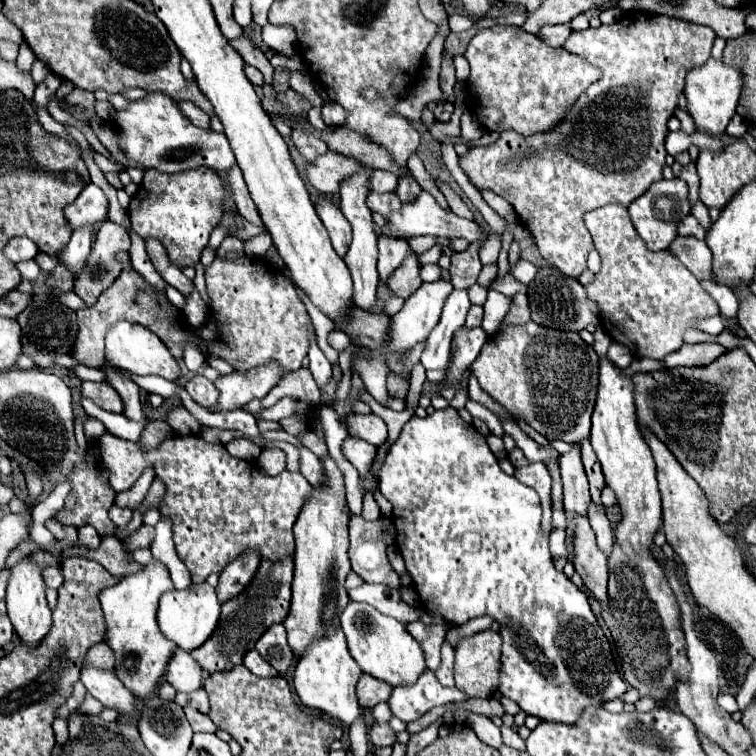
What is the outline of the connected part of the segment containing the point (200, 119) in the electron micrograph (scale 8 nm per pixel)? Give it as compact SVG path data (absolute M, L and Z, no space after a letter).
M181 101L181 103L177 103L177 105L179 105L181 113L183 113L193 125L203 127L203 129L209 127L209 115L207 115L203 109L199 109L195 103L191 103L191 101Z

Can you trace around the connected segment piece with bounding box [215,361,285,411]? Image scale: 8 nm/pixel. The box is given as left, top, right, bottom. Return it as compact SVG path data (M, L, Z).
M267 363L255 369L249 369L247 373L233 371L229 375L223 375L215 381L219 389L219 401L217 405L221 411L237 409L245 403L249 403L255 397L265 397L285 375L283 369L279 369L277 363Z

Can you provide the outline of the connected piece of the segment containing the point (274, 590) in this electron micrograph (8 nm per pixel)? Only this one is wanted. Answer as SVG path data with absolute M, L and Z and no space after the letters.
M287 555L283 559L263 559L255 577L245 587L243 593L233 597L231 601L223 603L221 619L215 633L195 651L191 651L193 659L201 665L201 669L213 671L227 671L233 669L243 661L243 655L251 651L257 639L275 623L281 623L291 605L291 581L293 581L293 557Z

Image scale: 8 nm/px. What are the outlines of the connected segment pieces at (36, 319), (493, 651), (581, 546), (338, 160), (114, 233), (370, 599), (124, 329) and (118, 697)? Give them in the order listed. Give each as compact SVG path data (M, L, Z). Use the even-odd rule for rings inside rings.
M57 301L31 303L23 313L19 313L17 323L21 325L21 345L23 353L35 361L39 369L55 367L59 355L69 355L77 337L77 313Z
M485 629L485 631L473 633L471 637L463 637L455 645L455 687L467 693L469 697L479 697L479 699L491 697L499 689L501 645L503 645L503 639L493 629Z
M587 517L577 519L573 565L575 571L583 577L587 589L595 595L595 599L599 603L607 603L607 581L609 581L607 557L599 551L595 543L595 533Z
M327 151L325 155L319 155L315 161L307 163L305 173L307 181L321 193L337 193L339 181L347 175L353 175L359 169L357 161L351 157L343 157L335 151Z
M105 221L97 233L95 247L87 259L87 267L75 275L75 293L93 305L97 297L119 277L121 265L115 261L115 253L129 249L131 239L125 227Z
M363 583L361 587L355 587L349 591L351 601L363 601L373 605L377 611L391 615L405 625L411 621L417 621L417 609L409 607L401 597L397 589L391 589L389 585L371 585Z
M119 321L111 325L111 329L105 335L105 359L109 361L111 367L129 371L133 375L159 375L169 381L179 377L179 367L175 357L169 353L169 349L163 345L163 341L149 331L147 327L139 323L129 323L129 321Z
M85 665L81 669L81 681L87 691L99 699L105 707L115 707L123 717L131 717L135 713L135 697L133 693L115 677L115 671L95 669L93 665Z

